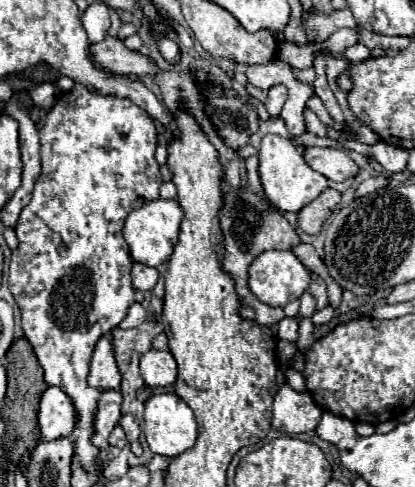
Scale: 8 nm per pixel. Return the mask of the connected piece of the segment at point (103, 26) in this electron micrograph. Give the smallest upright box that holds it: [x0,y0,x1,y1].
[82,4,110,44]

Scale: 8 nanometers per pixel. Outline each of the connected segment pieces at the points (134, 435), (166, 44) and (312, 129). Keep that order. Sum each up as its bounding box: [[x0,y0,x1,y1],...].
[[120,414,142,456],[158,36,178,62],[304,110,328,138]]

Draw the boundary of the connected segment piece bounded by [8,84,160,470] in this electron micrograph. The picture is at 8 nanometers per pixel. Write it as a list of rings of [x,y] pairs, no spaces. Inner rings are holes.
[[[74,84],[74,88],[46,114],[44,126],[40,128],[40,144],[42,174],[36,180],[30,204],[22,208],[16,224],[18,248],[10,258],[8,286],[22,310],[24,336],[44,368],[44,380],[48,386],[64,390],[76,406],[78,424],[72,432],[76,440],[76,458],[84,470],[94,470],[98,448],[90,444],[90,434],[100,390],[86,384],[88,364],[96,342],[114,330],[134,304],[134,286],[130,278],[134,260],[124,242],[122,228],[130,210],[158,198],[160,166],[154,158],[158,144],[156,126],[142,108],[132,104],[132,100],[114,94],[104,96],[82,84]]]

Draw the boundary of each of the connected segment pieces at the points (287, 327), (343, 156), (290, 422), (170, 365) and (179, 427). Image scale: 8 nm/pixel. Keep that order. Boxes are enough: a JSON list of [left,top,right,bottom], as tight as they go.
[[278,318,298,340],[304,148,358,182],[272,382,322,434],[140,350,176,388],[144,392,198,458]]

